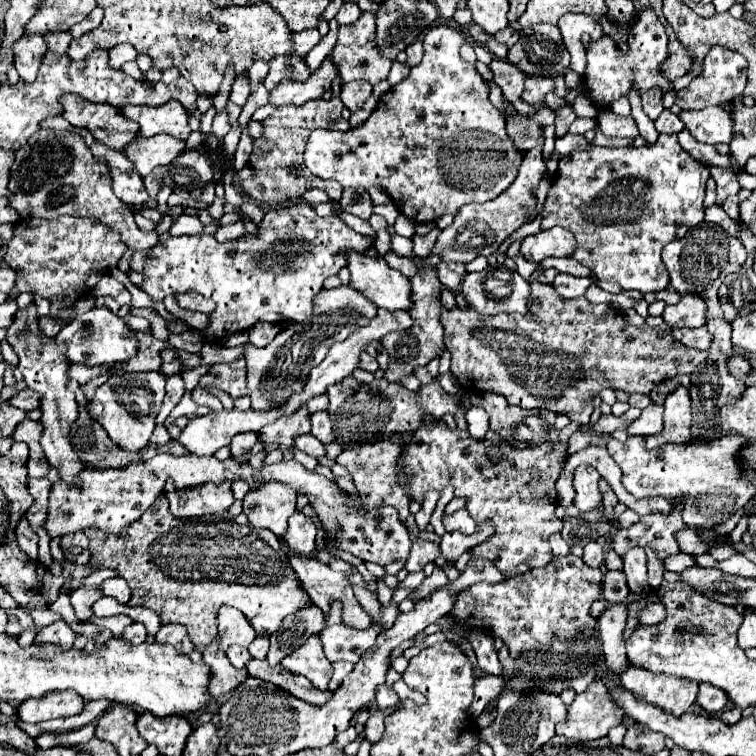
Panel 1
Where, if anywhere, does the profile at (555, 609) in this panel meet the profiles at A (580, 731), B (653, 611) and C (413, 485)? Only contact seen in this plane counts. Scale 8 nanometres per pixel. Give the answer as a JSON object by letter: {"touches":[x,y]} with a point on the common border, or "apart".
{"A":"apart","B":"apart","C":{"touches":[531,569]}}

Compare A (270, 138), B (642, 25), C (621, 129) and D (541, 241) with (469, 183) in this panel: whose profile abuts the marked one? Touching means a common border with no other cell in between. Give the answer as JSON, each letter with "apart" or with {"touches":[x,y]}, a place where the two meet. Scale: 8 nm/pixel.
{"A":{"touches":[309,169]},"B":"apart","C":"apart","D":"apart"}

